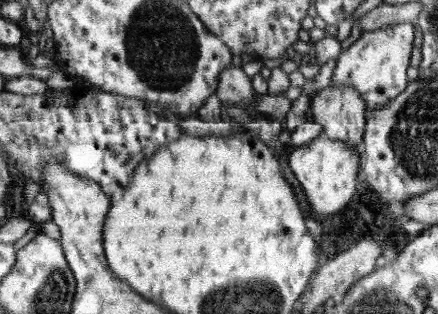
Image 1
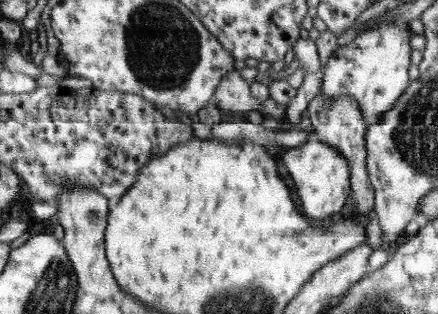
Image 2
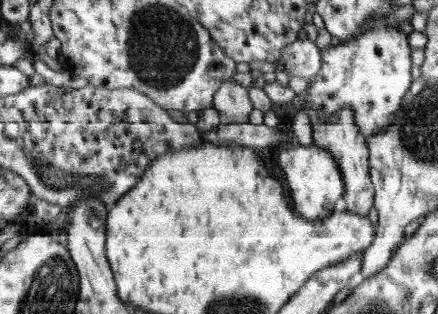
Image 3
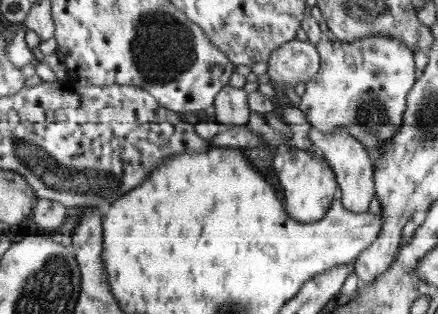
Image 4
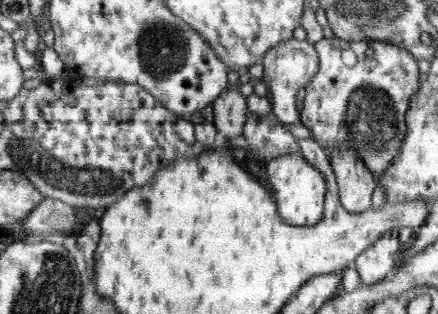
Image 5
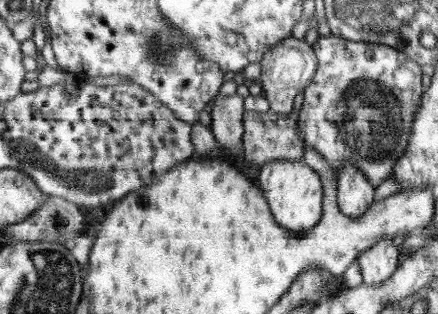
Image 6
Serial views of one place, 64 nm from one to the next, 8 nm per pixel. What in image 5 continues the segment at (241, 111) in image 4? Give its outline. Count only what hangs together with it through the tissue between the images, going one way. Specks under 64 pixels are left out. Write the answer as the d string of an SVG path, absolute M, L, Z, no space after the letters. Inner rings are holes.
M239 90L223 92L213 102L213 126L219 138L237 138L243 134L243 124L247 120L247 100Z

